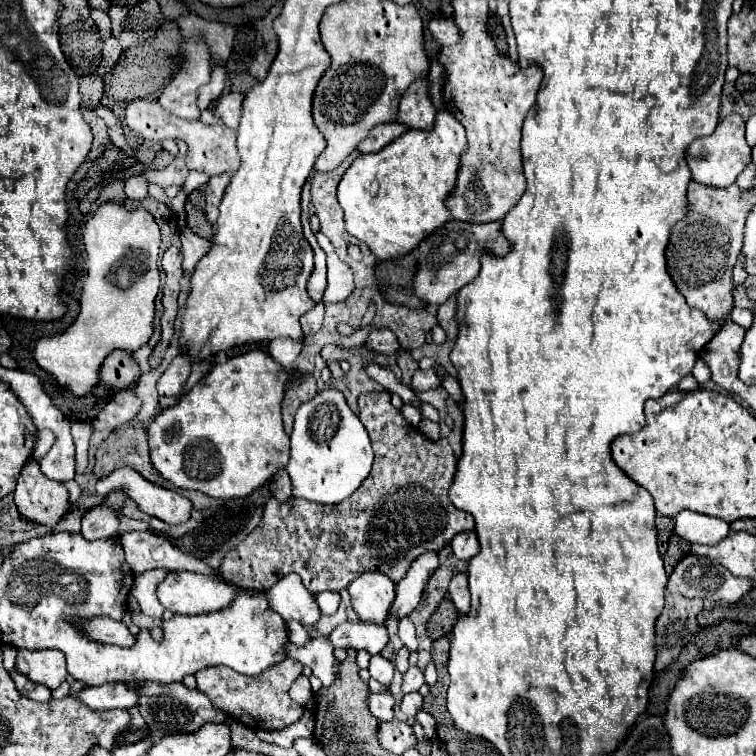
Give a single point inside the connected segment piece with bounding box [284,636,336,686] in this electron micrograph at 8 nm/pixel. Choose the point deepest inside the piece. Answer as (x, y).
(318, 653)

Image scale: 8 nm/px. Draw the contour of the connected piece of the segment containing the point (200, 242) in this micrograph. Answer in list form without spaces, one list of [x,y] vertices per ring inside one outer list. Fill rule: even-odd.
[[[190,228],[182,230],[182,254],[184,254],[184,286],[190,278],[190,272],[194,270],[196,262],[206,254],[206,250],[210,250],[210,240],[200,238],[198,234],[194,234]]]

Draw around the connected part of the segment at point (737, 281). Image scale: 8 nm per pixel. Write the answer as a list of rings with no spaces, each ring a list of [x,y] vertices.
[[[740,256],[740,258],[738,258],[738,262],[736,262],[736,266],[734,266],[734,274],[732,274],[732,292],[734,292],[738,286],[742,286],[742,284],[744,284],[744,280],[746,280],[746,276],[748,276],[748,274],[744,274],[742,262],[744,262],[744,258]]]

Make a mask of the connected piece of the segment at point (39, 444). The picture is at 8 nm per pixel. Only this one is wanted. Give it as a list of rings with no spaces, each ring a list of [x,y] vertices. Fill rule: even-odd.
[[[42,430],[38,434],[38,440],[36,440],[36,446],[34,446],[34,456],[32,458],[42,458],[54,444],[54,432],[52,430]]]

